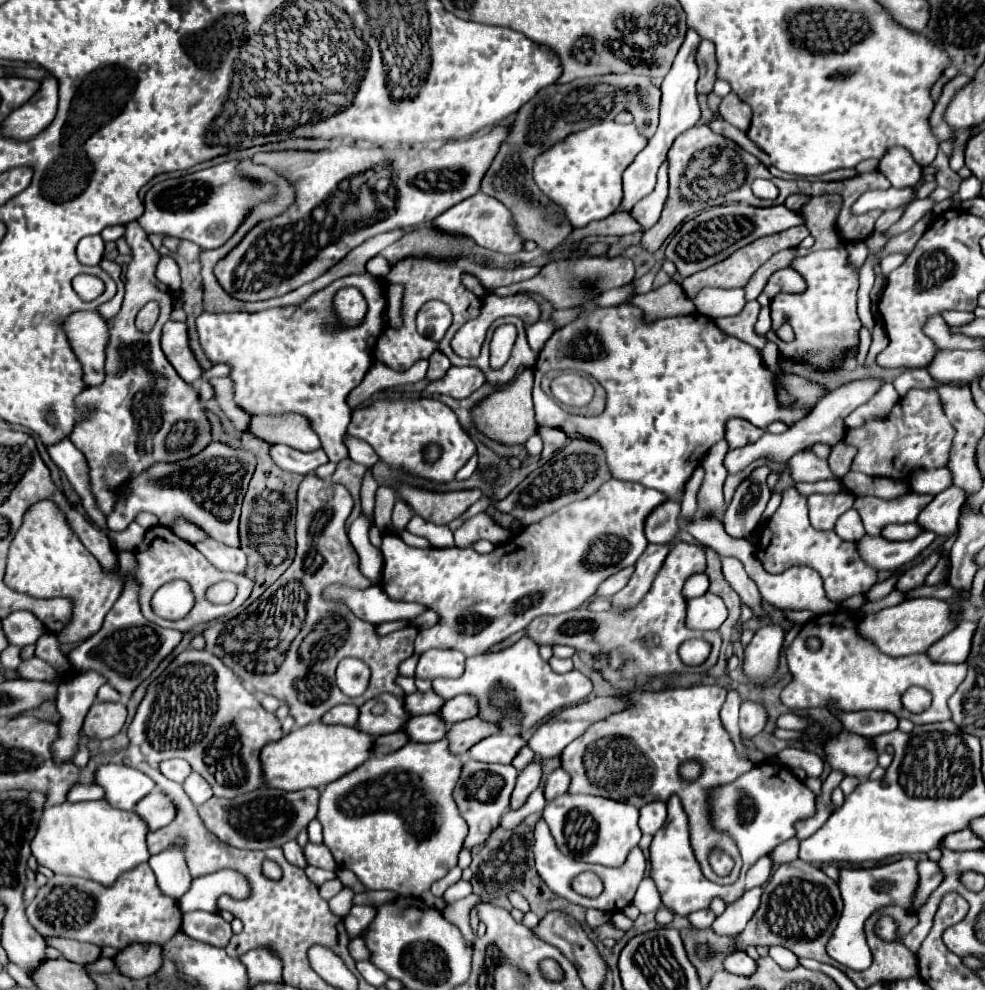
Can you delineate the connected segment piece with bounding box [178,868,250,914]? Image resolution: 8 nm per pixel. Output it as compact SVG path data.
M220 870L216 874L208 874L202 878L196 878L190 886L190 890L178 900L180 910L192 912L192 910L208 910L216 912L216 900L218 896L228 894L232 898L248 898L250 896L250 884L248 880L236 872L236 870Z

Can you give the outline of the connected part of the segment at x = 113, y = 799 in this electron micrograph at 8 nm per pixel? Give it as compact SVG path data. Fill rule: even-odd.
M120 764L100 766L96 782L106 790L106 800L120 810L134 810L134 806L156 788L154 780L144 772Z

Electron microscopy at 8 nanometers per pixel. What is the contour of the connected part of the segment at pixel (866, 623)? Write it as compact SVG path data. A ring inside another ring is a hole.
M912 598L898 606L884 608L876 614L868 614L858 620L858 632L876 642L876 646L888 656L910 656L926 652L936 640L944 638L958 622L954 620L954 608L950 602L936 598Z

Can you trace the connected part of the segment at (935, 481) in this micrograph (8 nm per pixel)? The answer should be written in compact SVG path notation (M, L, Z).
M936 468L932 472L916 472L916 476L912 476L910 486L914 492L936 496L950 486L950 472L946 468Z

